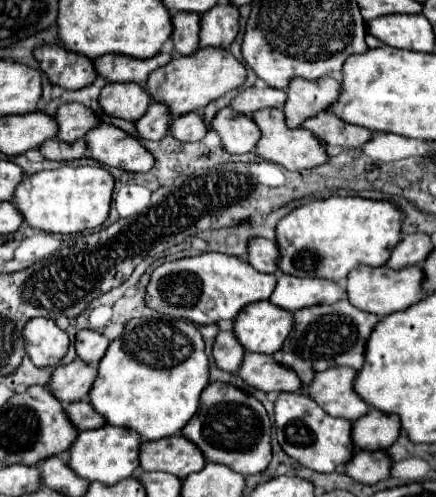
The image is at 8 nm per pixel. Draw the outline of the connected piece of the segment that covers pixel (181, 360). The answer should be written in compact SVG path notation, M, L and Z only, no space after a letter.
M133 318L125 324L125 330L115 338L105 356L99 362L97 378L89 390L89 404L99 412L109 426L121 426L135 430L141 440L161 440L181 432L181 428L197 412L199 396L207 386L209 360L205 354L203 338L195 324L169 318Z

